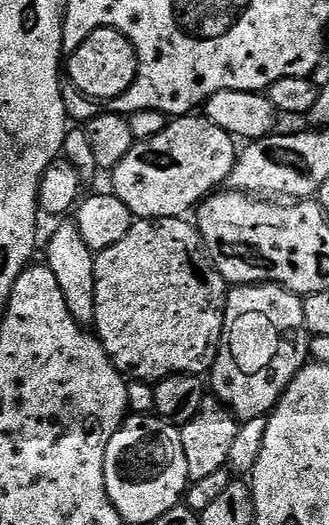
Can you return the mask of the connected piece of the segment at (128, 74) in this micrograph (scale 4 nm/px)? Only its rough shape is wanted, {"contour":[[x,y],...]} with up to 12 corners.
{"contour":[[91,33],[67,54],[65,89],[90,111],[114,113],[132,92],[130,39]]}

